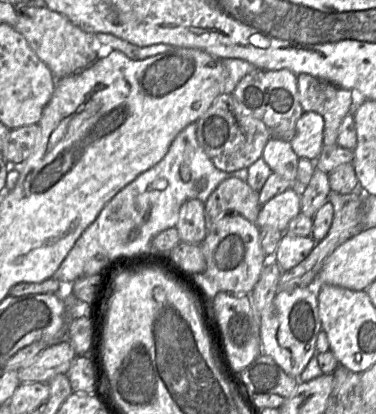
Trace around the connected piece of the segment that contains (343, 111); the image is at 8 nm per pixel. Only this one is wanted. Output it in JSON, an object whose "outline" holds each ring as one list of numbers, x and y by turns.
{"outline":[[309,74,297,75,299,102,304,112,316,112,324,120,323,146,337,144,340,125,350,113,353,93]]}

